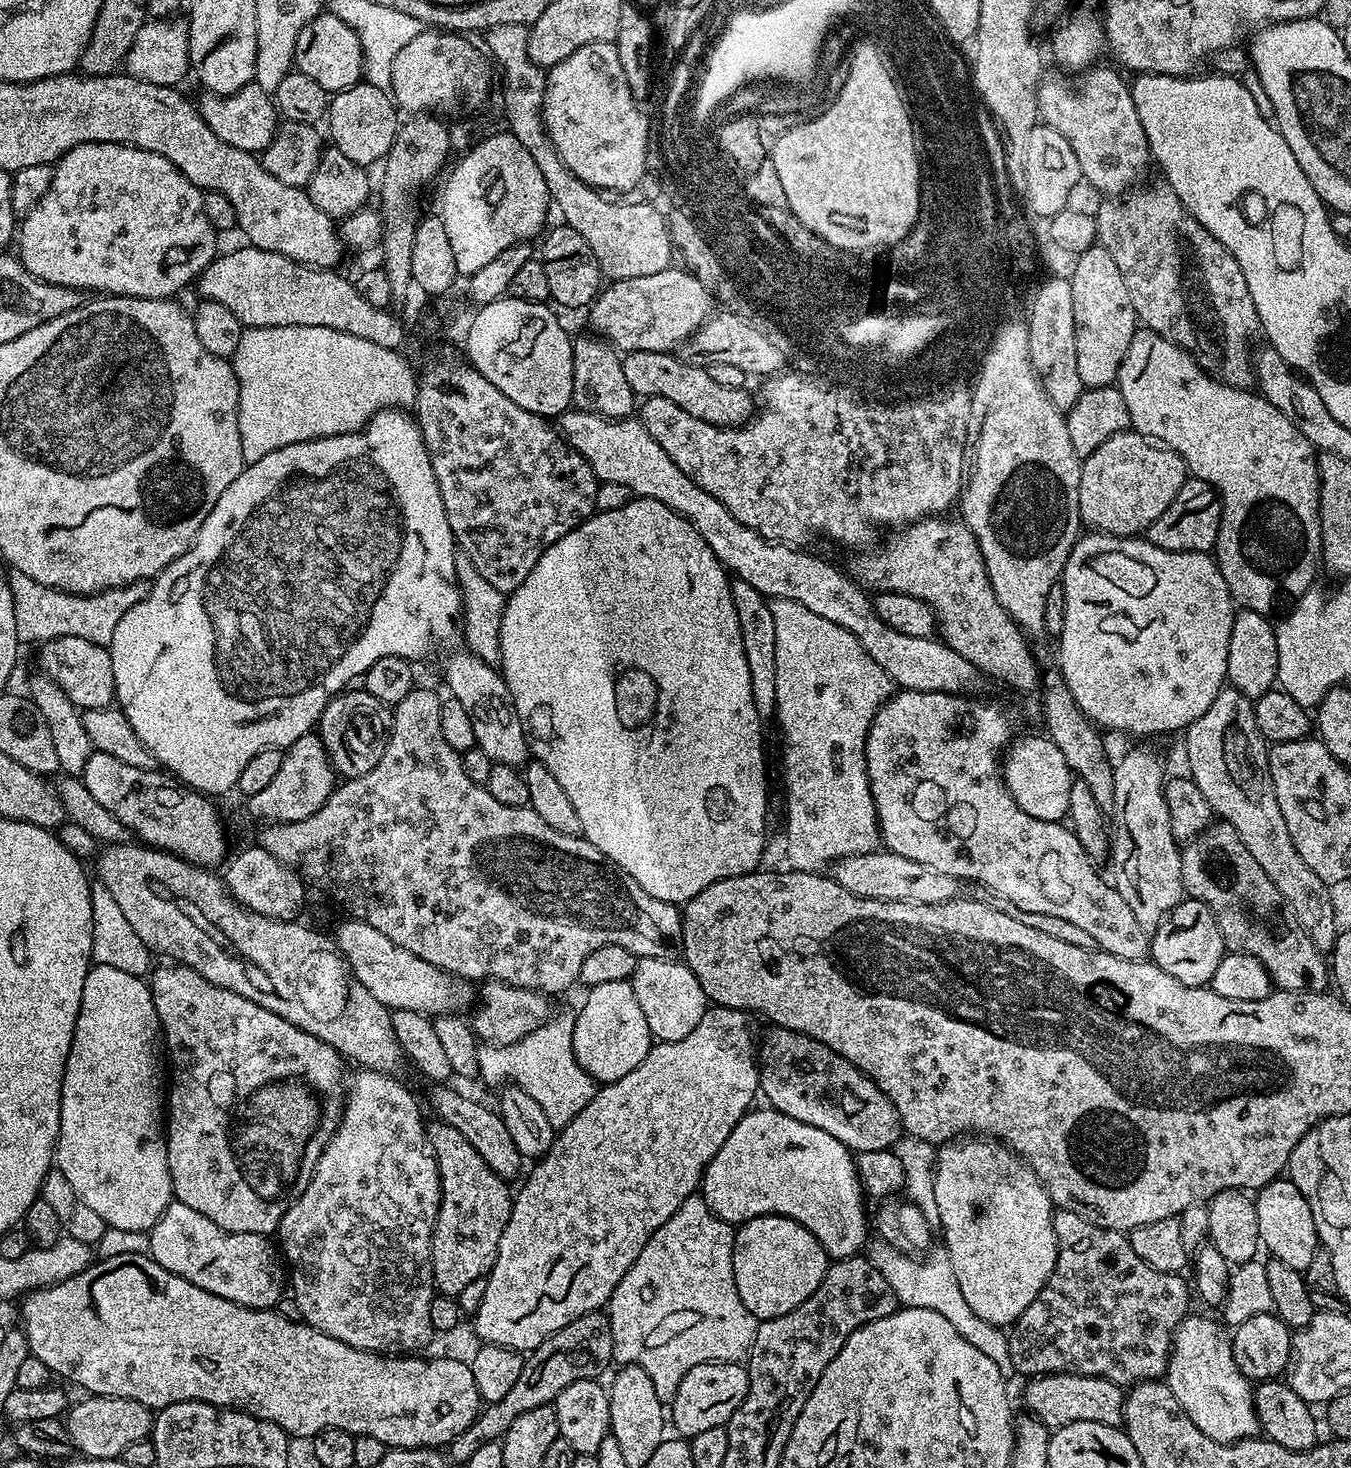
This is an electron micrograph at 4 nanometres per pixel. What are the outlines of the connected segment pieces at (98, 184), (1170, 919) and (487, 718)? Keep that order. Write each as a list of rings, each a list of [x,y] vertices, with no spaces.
[[[90,142],[74,146],[66,155],[56,161],[52,170],[50,190],[46,190],[39,204],[31,208],[18,224],[18,244],[20,252],[18,259],[30,274],[48,284],[57,284],[67,288],[79,288],[85,294],[103,294],[104,296],[137,296],[147,300],[166,300],[175,297],[175,292],[180,292],[188,283],[195,281],[200,273],[208,269],[209,264],[216,259],[218,233],[210,226],[210,218],[206,218],[204,209],[204,192],[197,188],[174,162],[154,154],[150,150],[134,148],[131,144],[103,144]]]
[[[1191,898],[1182,901],[1150,936],[1152,963],[1191,988],[1202,988],[1211,982],[1225,954],[1224,939],[1210,906]]]
[[[467,650],[452,652],[444,660],[444,680],[448,683],[451,699],[466,706],[470,723],[474,725],[474,738],[477,745],[492,760],[493,764],[509,764],[515,768],[529,763],[530,749],[518,714],[512,708],[512,695],[503,675],[493,665],[482,662]]]

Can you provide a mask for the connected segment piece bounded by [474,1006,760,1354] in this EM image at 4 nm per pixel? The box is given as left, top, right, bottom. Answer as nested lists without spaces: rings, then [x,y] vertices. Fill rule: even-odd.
[[[709,1007],[706,1014],[702,1014],[702,1022],[686,1034],[678,1042],[666,1042],[661,1040],[653,1043],[652,1048],[626,1074],[626,1078],[618,1078],[618,1082],[605,1084],[597,1091],[596,1096],[587,1106],[581,1110],[564,1128],[559,1129],[556,1139],[553,1140],[550,1150],[545,1156],[539,1157],[538,1162],[532,1168],[528,1177],[523,1177],[524,1185],[520,1192],[515,1193],[512,1202],[512,1213],[506,1222],[506,1230],[502,1230],[502,1238],[498,1242],[498,1254],[491,1272],[486,1277],[486,1294],[482,1297],[482,1306],[474,1313],[476,1320],[477,1341],[486,1344],[502,1344],[512,1349],[513,1352],[530,1354],[544,1341],[550,1338],[558,1330],[570,1326],[579,1316],[585,1316],[591,1312],[599,1312],[607,1305],[608,1300],[614,1294],[618,1282],[634,1266],[638,1254],[642,1254],[642,1246],[686,1202],[686,1198],[693,1195],[700,1187],[700,1181],[704,1179],[704,1171],[709,1162],[722,1150],[722,1142],[734,1130],[734,1126],[742,1119],[744,1113],[753,1107],[752,1099],[760,1092],[760,1066],[758,1063],[758,1048],[752,1045],[752,1028],[748,1025],[749,1013],[738,1008]]]

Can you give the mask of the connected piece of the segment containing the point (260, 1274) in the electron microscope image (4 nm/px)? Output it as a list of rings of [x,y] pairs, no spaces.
[[[173,1202],[150,1229],[148,1252],[158,1262],[158,1266],[170,1270],[170,1274],[178,1274],[178,1278],[186,1278],[186,1282],[194,1282],[194,1286],[202,1286],[202,1290],[210,1290],[210,1294],[218,1294],[218,1298],[226,1298],[253,1310],[272,1310],[279,1305],[285,1291],[286,1272],[283,1267],[276,1268],[278,1252],[274,1244],[272,1249],[270,1241],[268,1236],[222,1230],[210,1222],[210,1218],[198,1214],[198,1210],[190,1210],[190,1206]]]

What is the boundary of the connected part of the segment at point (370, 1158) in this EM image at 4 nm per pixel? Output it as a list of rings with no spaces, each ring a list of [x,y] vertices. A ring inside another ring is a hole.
[[[367,1070],[357,1071],[357,1076],[351,1077],[350,1083],[346,1088],[346,1099],[344,1102],[344,1114],[340,1117],[340,1125],[336,1128],[332,1140],[326,1146],[326,1150],[318,1158],[318,1162],[314,1166],[314,1174],[310,1178],[310,1182],[306,1186],[306,1190],[302,1195],[294,1201],[286,1210],[286,1214],[282,1218],[278,1229],[278,1237],[280,1236],[279,1247],[282,1249],[282,1256],[288,1259],[286,1263],[287,1271],[290,1273],[290,1295],[294,1298],[294,1302],[298,1302],[298,1310],[300,1311],[300,1320],[309,1324],[312,1328],[317,1328],[322,1334],[330,1334],[330,1338],[338,1338],[338,1342],[346,1342],[346,1346],[354,1346],[363,1352],[379,1352],[381,1354],[412,1354],[427,1342],[430,1337],[430,1325],[428,1323],[428,1301],[430,1299],[430,1285],[433,1283],[432,1278],[432,1231],[436,1225],[436,1215],[440,1209],[440,1171],[436,1165],[436,1157],[432,1155],[432,1149],[428,1147],[428,1137],[426,1135],[426,1120],[420,1117],[420,1108],[416,1105],[416,1100],[399,1084],[399,1079],[388,1076],[384,1072],[369,1072]]]

